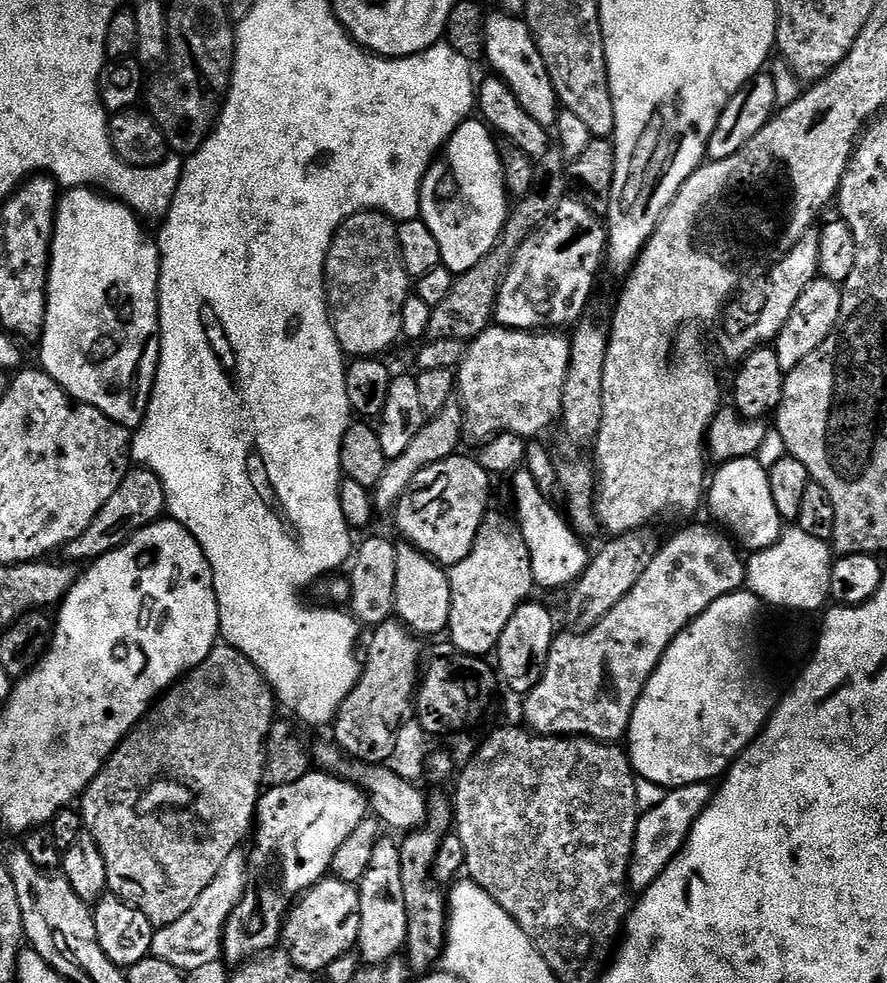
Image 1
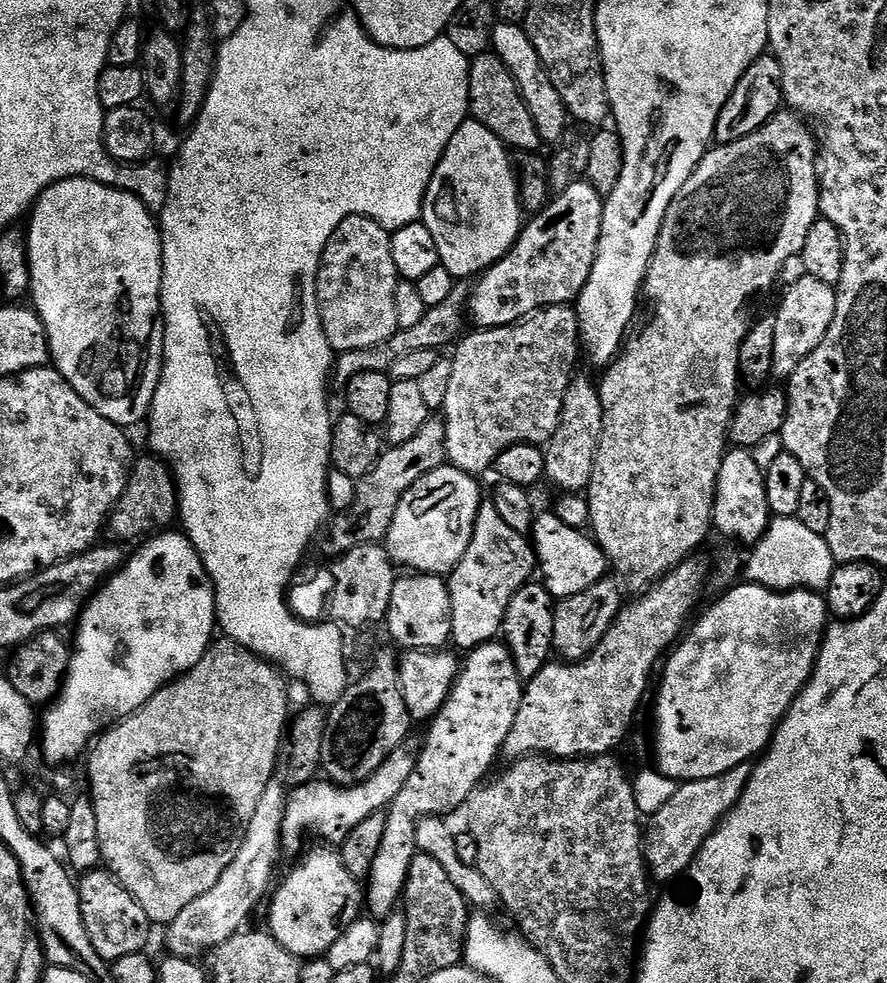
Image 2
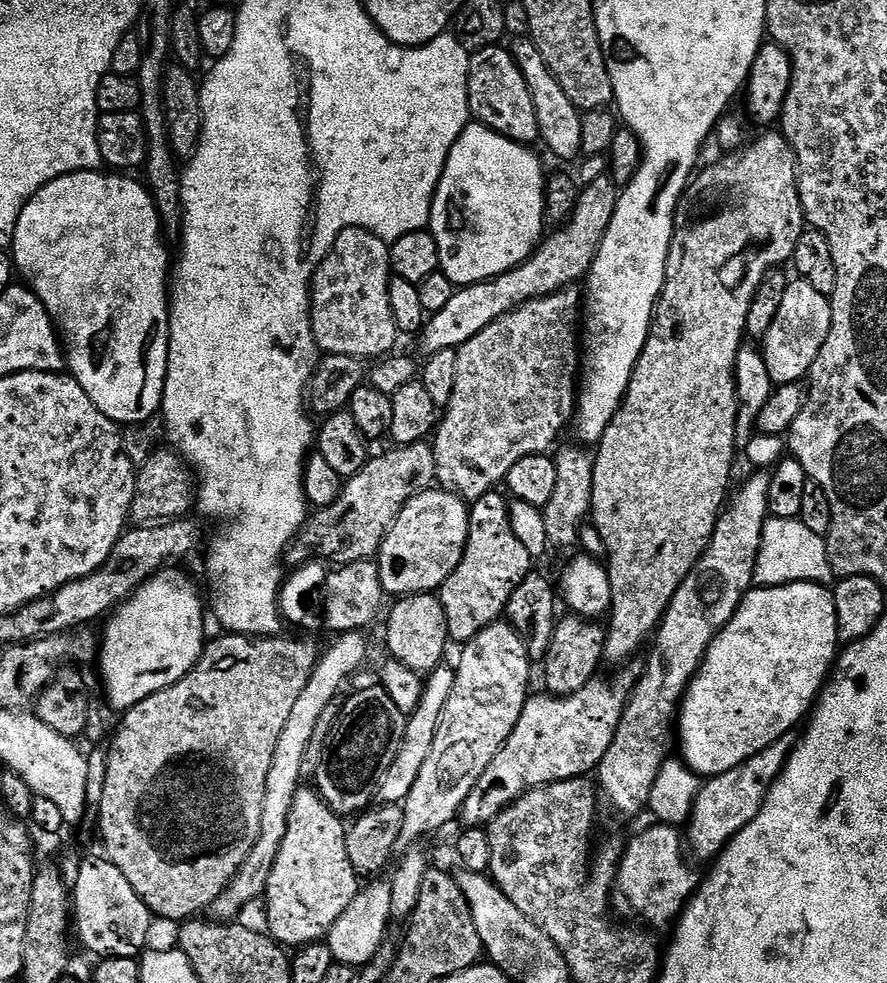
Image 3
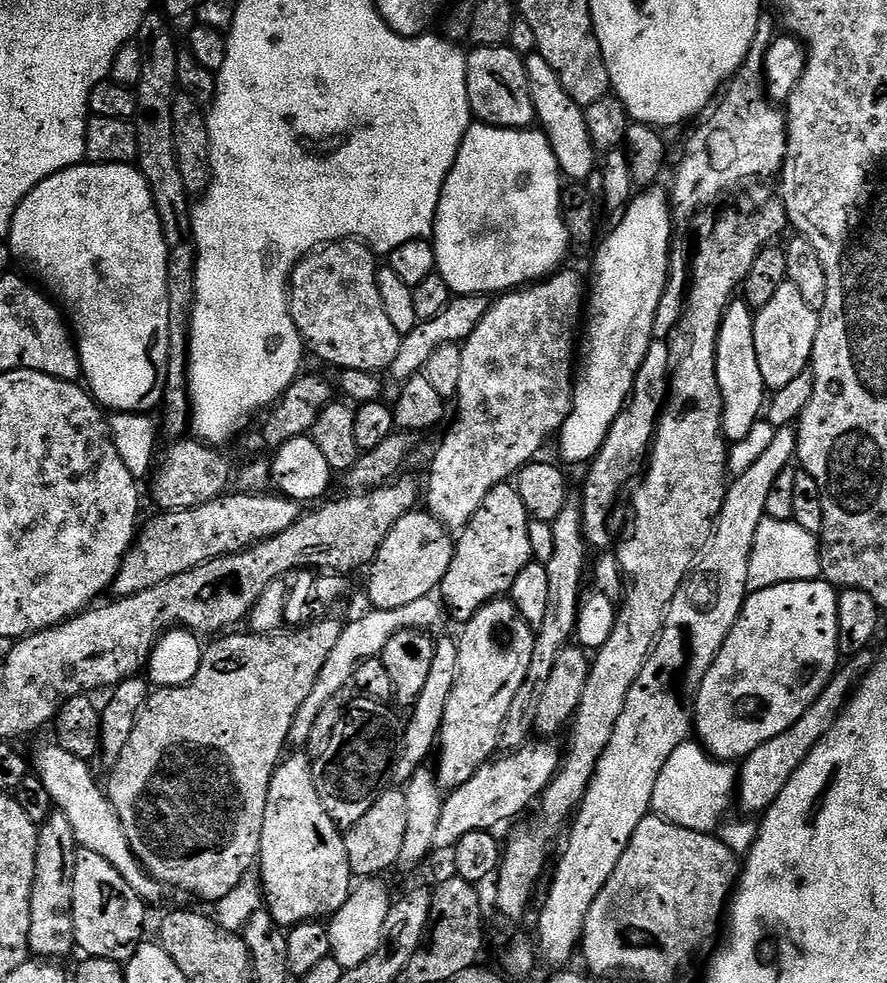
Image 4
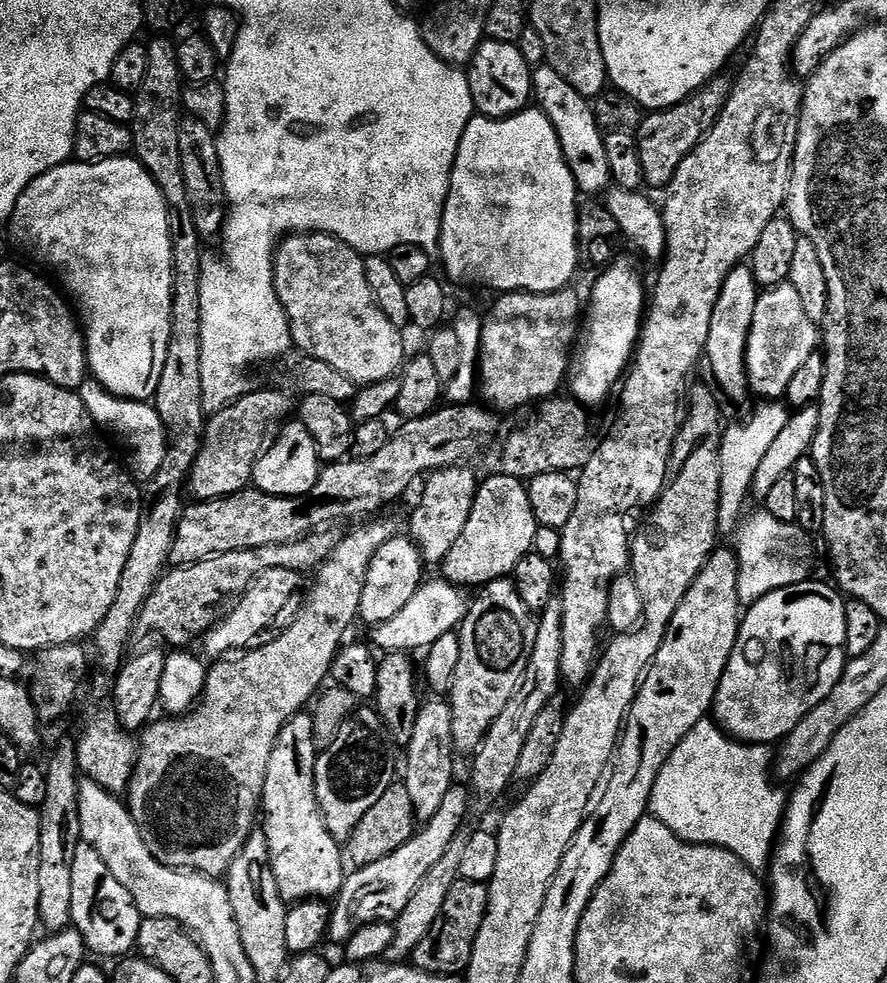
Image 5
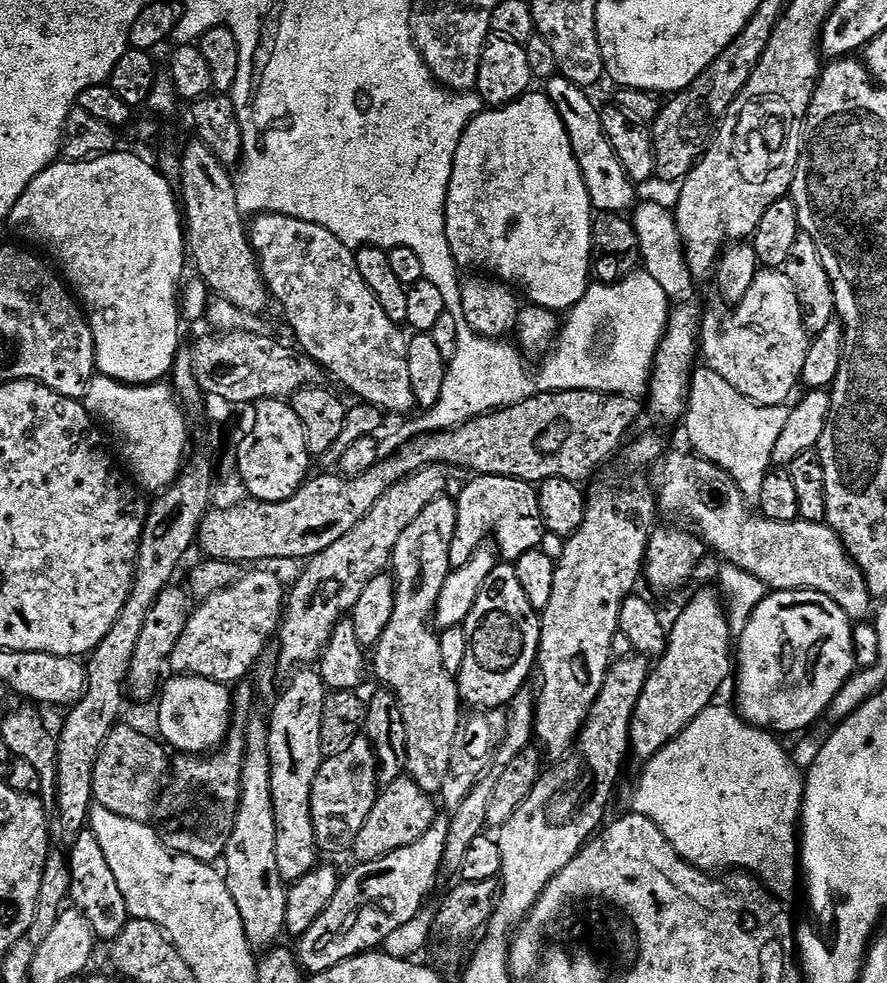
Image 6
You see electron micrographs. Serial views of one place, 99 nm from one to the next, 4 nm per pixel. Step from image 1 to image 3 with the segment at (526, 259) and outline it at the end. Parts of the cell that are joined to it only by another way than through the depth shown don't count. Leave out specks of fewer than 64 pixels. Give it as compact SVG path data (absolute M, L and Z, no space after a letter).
M605 174L598 178L598 182L590 182L590 186L582 189L568 223L549 231L527 260L522 261L514 270L495 276L492 280L461 287L452 295L450 302L442 306L442 310L427 317L418 336L421 357L433 356L438 354L438 350L447 348L459 350L463 344L470 342L470 338L482 334L486 326L490 326L507 312L513 312L518 306L579 285L592 270L602 238L616 213L617 199L618 185L613 182L611 175Z

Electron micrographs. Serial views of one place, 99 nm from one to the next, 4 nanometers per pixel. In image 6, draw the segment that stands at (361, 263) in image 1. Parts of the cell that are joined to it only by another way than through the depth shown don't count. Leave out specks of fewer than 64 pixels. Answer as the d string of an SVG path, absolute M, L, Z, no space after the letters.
M265 212L257 215L256 220L250 224L250 239L252 249L256 251L256 261L260 264L260 272L264 276L264 282L268 285L268 290L273 301L280 303L280 308L284 311L284 316L288 319L288 324L292 327L292 332L296 335L295 343L298 345L299 351L305 356L309 356L315 364L320 365L325 373L328 372L336 380L341 380L350 391L356 395L357 401L372 404L379 408L385 414L391 412L408 412L416 408L416 399L414 392L410 390L410 370L406 366L406 358L408 357L408 341L407 335L403 336L401 325L390 322L390 318L386 318L382 306L378 306L378 298L374 298L374 294L370 290L370 286L366 286L362 274L358 270L358 262L353 249L347 248L342 242L338 242L338 238L334 238L334 234L330 234L330 230L326 230L322 226L318 226L314 222L302 222L298 218L290 218L282 214L274 214L273 212Z

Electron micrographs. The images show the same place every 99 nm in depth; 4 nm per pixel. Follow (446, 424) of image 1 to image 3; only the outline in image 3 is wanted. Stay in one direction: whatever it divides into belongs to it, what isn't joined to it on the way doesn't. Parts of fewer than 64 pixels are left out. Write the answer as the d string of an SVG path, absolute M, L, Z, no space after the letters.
M431 443L401 444L389 447L389 452L381 456L373 455L358 470L358 474L347 477L343 481L340 496L330 506L317 508L304 522L304 527L296 535L296 539L288 546L286 560L293 566L303 566L309 562L323 562L328 566L341 566L350 563L372 560L377 555L386 538L386 534L394 526L398 514L420 492L426 492L437 483L436 463Z

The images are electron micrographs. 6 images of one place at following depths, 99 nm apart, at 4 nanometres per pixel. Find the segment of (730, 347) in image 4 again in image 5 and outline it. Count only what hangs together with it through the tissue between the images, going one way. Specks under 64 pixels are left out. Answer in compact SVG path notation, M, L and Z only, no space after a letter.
M737 266L728 276L726 290L720 294L718 305L718 339L716 344L716 384L721 393L725 392L732 400L744 400L750 396L748 387L748 331L754 320L754 306L758 295L758 285L751 267Z

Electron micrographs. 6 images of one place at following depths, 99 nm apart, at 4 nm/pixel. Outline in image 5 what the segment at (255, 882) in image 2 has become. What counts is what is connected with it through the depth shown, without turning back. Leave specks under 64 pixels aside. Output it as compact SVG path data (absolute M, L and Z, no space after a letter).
M443 578L430 580L421 583L414 598L410 598L410 602L406 602L406 606L402 606L402 610L398 610L398 614L394 614L394 618L371 629L373 640L371 643L377 649L380 647L381 653L412 654L415 653L415 648L427 650L431 644L438 642L438 638L442 638L442 634L456 632L464 623L470 607L469 597L464 597L467 595L461 589L457 588L455 584L449 584Z

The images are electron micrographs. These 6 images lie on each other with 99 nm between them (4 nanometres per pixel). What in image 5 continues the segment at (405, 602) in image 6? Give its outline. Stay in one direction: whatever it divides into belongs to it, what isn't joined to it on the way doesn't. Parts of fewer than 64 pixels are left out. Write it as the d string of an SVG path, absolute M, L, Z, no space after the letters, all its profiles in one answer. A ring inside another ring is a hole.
M468 466L441 468L423 481L424 493L420 496L420 505L412 512L410 536L429 565L443 565L446 554L450 554L450 546L454 546L454 542L458 542L458 537L462 535L466 518L470 518L478 487L478 479L470 469ZM425 699L414 722L414 734L406 745L408 765L402 768L402 783L410 794L410 806L417 821L426 822L438 814L442 798L454 787L452 775L456 772L454 745L452 742L452 706L447 699Z

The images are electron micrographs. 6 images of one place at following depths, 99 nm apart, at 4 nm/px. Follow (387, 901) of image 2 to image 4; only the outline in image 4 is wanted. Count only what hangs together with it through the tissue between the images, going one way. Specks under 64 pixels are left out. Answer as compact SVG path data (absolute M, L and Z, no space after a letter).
M511 599L491 600L482 610L475 612L463 625L464 633L458 636L458 674L454 682L454 690L450 694L450 702L446 702L444 725L438 741L440 765L435 765L436 779L441 789L451 790L470 782L474 774L483 764L489 763L497 755L500 748L500 731L506 722L506 714L510 714L510 702L514 702L514 694L526 682L526 670L530 666L530 654L534 654L536 634L518 614Z

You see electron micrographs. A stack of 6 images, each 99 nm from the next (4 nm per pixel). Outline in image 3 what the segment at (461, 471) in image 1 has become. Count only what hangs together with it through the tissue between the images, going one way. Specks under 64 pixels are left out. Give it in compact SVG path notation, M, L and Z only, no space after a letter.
M440 486L420 492L404 507L378 553L381 586L389 597L435 593L454 574L468 545L469 511L461 497Z

